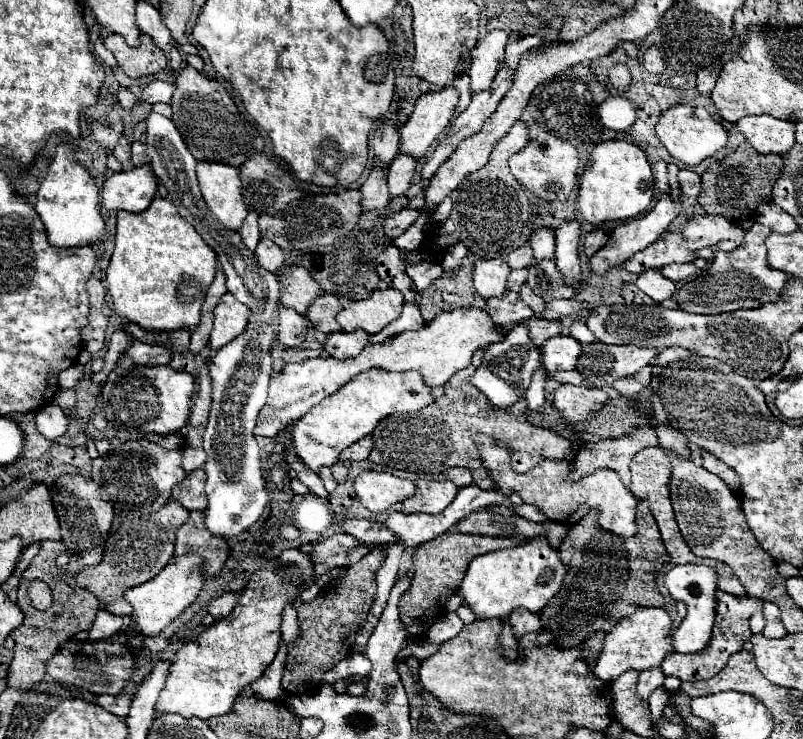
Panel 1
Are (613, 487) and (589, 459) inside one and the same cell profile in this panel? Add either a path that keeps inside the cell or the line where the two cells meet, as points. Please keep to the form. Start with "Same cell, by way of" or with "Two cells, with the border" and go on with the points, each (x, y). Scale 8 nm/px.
Two cells, with the border (580, 479), (594, 470), (607, 468), (616, 471), (625, 486), (629, 488)

